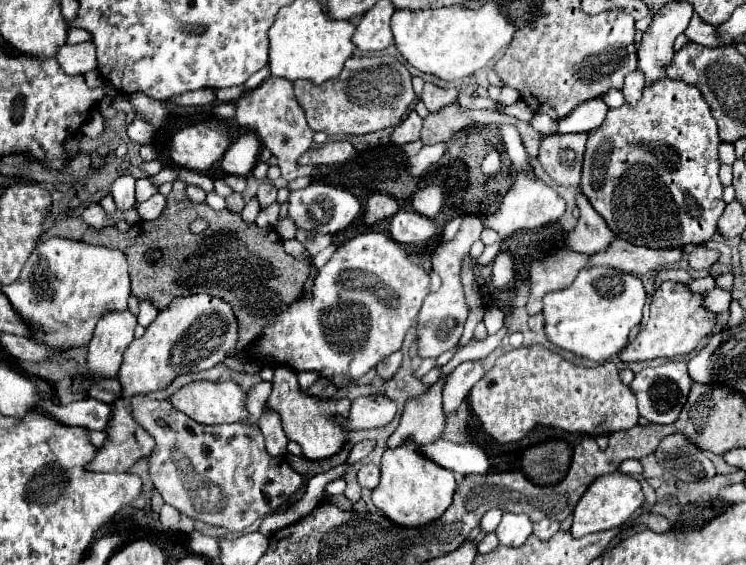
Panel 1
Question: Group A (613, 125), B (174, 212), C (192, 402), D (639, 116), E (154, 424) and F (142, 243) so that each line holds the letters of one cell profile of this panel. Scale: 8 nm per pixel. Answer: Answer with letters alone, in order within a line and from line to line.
A D
B F
C
E

